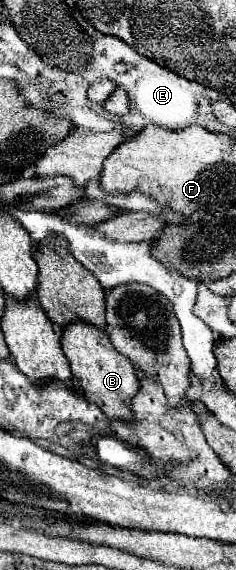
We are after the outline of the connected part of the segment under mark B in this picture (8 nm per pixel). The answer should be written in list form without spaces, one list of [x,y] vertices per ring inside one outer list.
[[[75,321],[63,329],[61,347],[63,347],[65,357],[69,359],[71,373],[77,387],[91,401],[95,401],[103,411],[107,411],[107,417],[131,421],[129,403],[131,403],[131,397],[139,391],[137,375],[135,375],[133,363],[111,345],[107,333],[91,323]]]

